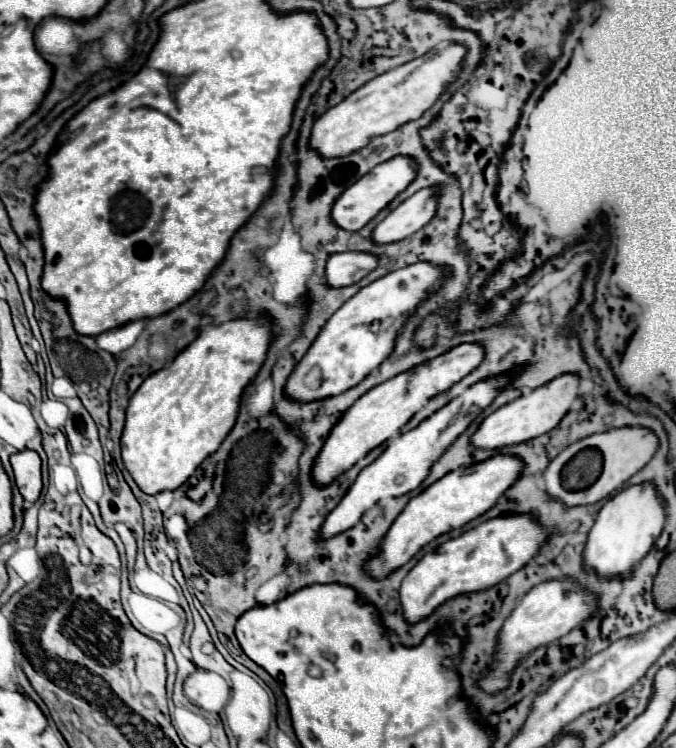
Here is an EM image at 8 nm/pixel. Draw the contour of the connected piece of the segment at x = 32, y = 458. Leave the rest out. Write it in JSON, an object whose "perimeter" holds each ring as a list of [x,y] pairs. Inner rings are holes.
{"perimeter":[[[33,450],[17,452],[9,458],[13,468],[13,482],[25,502],[35,502],[41,494],[41,460]]]}

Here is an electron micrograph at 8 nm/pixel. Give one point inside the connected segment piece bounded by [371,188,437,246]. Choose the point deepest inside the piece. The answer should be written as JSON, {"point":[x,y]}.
{"point":[411,215]}

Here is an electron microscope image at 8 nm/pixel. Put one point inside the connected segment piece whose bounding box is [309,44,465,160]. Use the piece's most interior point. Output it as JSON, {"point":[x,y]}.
{"point":[402,94]}

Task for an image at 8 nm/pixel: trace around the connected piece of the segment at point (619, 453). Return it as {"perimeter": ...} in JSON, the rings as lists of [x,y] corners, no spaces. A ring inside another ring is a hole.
{"perimeter":[[[617,428],[617,432],[601,432],[601,434],[593,434],[585,440],[579,440],[577,444],[571,444],[569,448],[565,448],[559,456],[555,456],[551,460],[551,464],[547,466],[545,474],[543,474],[543,492],[549,494],[555,500],[561,500],[567,508],[573,506],[587,506],[587,504],[597,504],[601,500],[605,500],[609,494],[613,494],[615,490],[619,490],[633,474],[637,474],[655,454],[657,450],[657,438],[653,436],[653,432],[649,432],[647,428]],[[585,448],[595,448],[601,456],[603,456],[603,470],[599,474],[599,478],[583,490],[577,492],[569,492],[561,486],[561,468],[581,450]]]}

